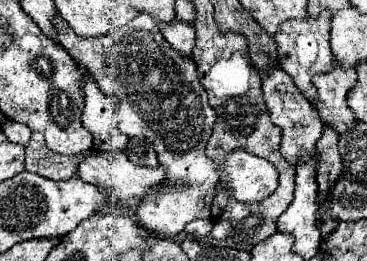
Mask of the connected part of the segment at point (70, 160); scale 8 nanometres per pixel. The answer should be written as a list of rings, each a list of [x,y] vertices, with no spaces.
[[[34,132],[30,142],[26,144],[26,170],[36,172],[44,178],[68,180],[74,176],[78,162],[78,156],[62,156],[48,150],[44,138],[38,132]]]

